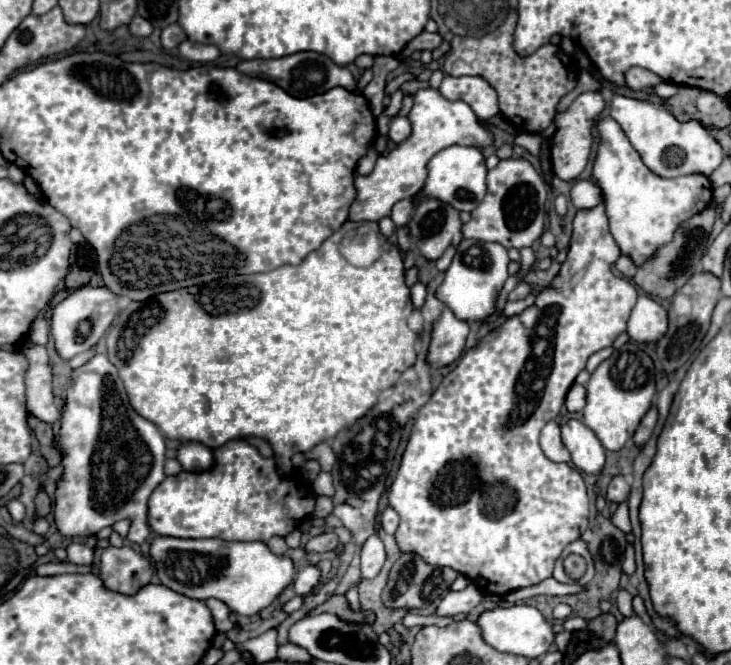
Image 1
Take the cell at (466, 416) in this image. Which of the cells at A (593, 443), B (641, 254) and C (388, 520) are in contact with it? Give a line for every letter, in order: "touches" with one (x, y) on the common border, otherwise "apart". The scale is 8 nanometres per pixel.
A: touches (575, 468)
B: touches (609, 228)
C: touches (397, 515)

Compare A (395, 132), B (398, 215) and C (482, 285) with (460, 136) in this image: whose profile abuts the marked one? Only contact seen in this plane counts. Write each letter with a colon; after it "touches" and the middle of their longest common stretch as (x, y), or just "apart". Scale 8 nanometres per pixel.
A: touches (410, 133)
B: touches (398, 201)
C: apart

